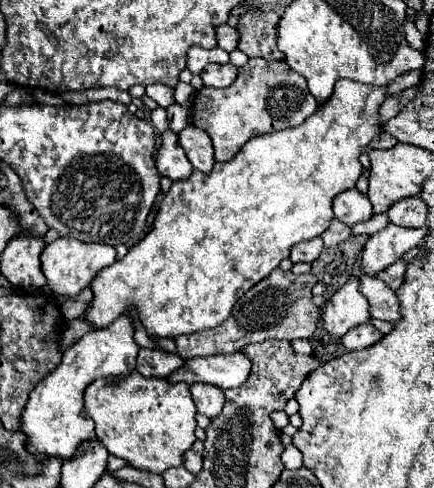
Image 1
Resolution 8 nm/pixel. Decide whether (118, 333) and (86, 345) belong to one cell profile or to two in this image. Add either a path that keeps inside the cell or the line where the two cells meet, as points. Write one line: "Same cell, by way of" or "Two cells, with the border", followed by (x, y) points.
Same cell, by way of (108, 338)

